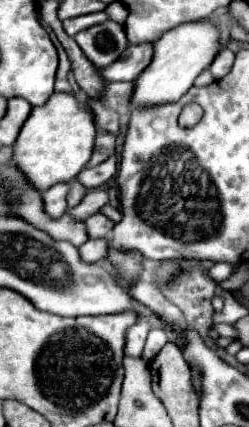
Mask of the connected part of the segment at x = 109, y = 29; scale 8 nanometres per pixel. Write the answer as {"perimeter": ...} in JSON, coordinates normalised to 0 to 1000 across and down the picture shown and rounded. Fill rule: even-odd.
{"perimeter":[[[426,47],[353,70],[329,70],[297,89],[329,112],[329,122],[394,159],[426,159],[450,145],[466,145],[514,108],[498,66],[450,47]]]}

